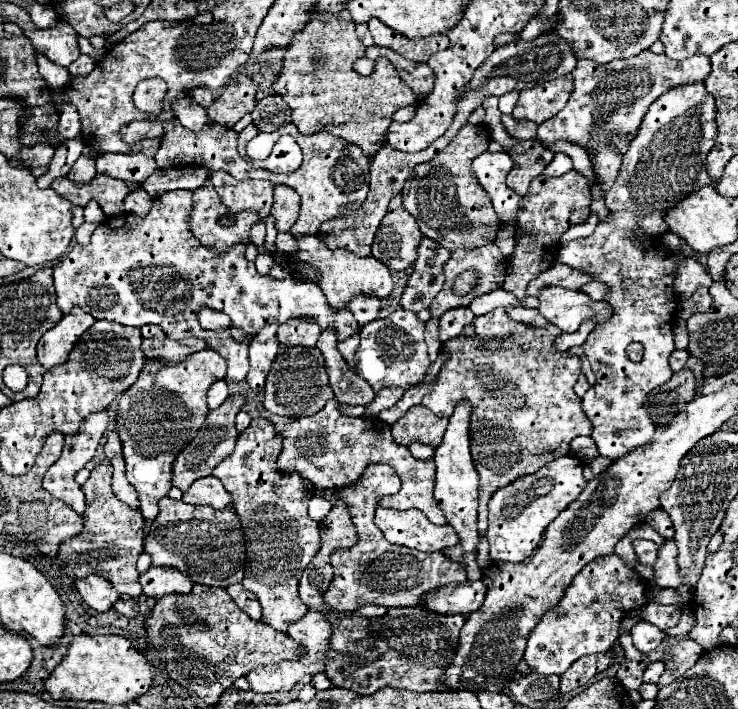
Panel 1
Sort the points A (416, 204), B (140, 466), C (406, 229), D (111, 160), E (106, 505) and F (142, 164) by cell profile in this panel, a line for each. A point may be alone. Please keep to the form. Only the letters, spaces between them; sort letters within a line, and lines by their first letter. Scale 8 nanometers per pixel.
A
B
C
D F
E

